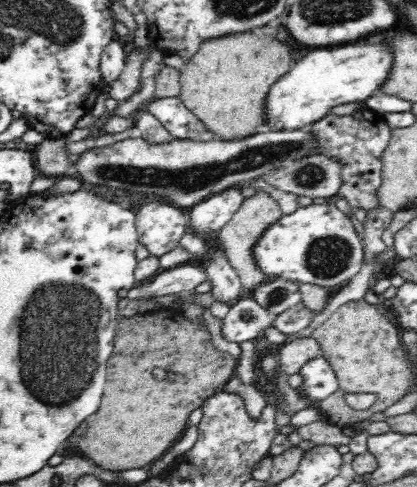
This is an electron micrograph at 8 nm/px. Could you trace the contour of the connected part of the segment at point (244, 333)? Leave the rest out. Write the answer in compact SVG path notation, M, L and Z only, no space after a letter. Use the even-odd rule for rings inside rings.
M240 297L222 318L222 332L230 342L256 342L270 328L274 317L254 297Z

